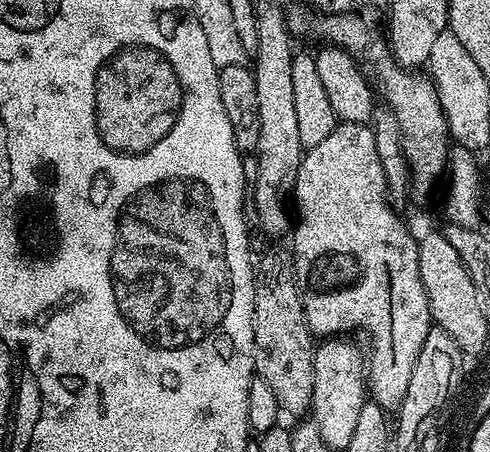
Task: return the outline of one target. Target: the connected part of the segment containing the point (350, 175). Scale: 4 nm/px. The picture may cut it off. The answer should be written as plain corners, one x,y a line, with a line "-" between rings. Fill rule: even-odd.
337,123
336,128
331,132
331,134
324,139
322,142
318,142
318,146
307,149
304,153
304,157
300,159
300,165
298,166
298,178
296,179
296,195
294,197
294,216
295,224
294,231
291,233
290,241
290,251
292,254
292,260
296,264
296,281
300,287
300,297
302,298
302,310
306,314
306,322
308,323
308,329
311,330
313,337
316,338
336,338
341,334
356,334
356,332
361,328
366,335
372,339
372,356
370,352
370,367
366,372
366,388
370,393
371,403
377,404
378,406
384,408
385,410
396,410
399,409
400,403
406,398
406,386
410,386
410,374
414,374
414,362
418,362
418,354
422,350
422,342
426,342
426,334
433,328
432,323
432,311
430,310
430,302
426,298
426,290
422,286
422,278
418,274
418,240
408,233
405,221
401,219
395,208
392,207
388,202
388,187
386,186
386,178
382,174
382,162
378,158
378,146
374,146
374,134
372,133
371,127
367,124
342,124

